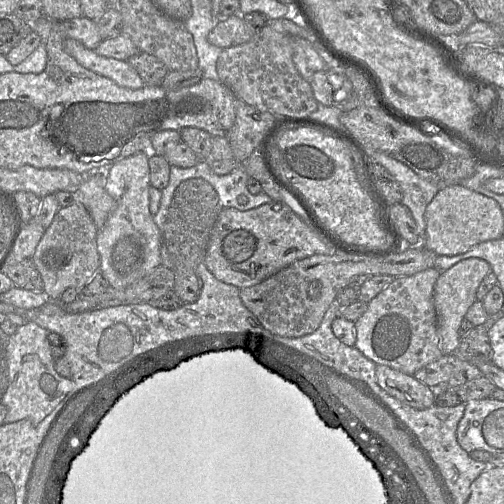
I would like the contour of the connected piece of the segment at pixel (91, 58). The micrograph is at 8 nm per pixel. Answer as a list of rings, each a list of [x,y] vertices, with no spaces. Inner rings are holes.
[[[65,38],[66,51],[84,68],[111,79],[121,87],[140,89],[145,83],[127,60],[117,60],[86,48],[77,40]]]

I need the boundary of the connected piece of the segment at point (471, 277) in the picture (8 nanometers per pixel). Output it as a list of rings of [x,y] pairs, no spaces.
[[[469,258],[440,273],[434,286],[433,299],[437,317],[439,348],[443,355],[456,353],[460,342],[458,330],[461,322],[472,304],[477,301],[476,293],[480,283],[491,272],[491,266],[485,260]]]

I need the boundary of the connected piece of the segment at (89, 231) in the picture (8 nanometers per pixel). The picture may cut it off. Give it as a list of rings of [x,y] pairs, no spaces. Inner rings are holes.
[[[75,202],[56,213],[31,257],[43,281],[43,291],[51,301],[59,302],[68,288],[82,289],[99,272],[97,234],[97,226],[81,203]]]

